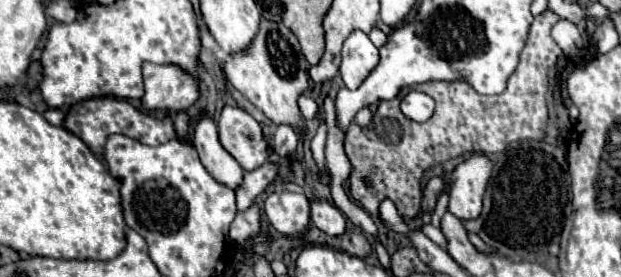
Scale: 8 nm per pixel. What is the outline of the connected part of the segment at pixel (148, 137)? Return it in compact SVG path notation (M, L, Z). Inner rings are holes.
M106 96L104 98L92 98L92 100L86 100L86 102L80 102L80 104L72 106L68 116L66 116L64 126L72 134L76 134L98 158L102 158L102 148L104 148L104 142L106 142L108 134L114 134L114 132L128 134L130 138L140 140L142 144L148 144L148 146L158 146L158 144L164 144L164 142L176 138L174 124L172 124L170 116L166 116L164 120L158 120L158 118L154 118L154 116L142 112L142 110L136 110L126 100L106 98Z

